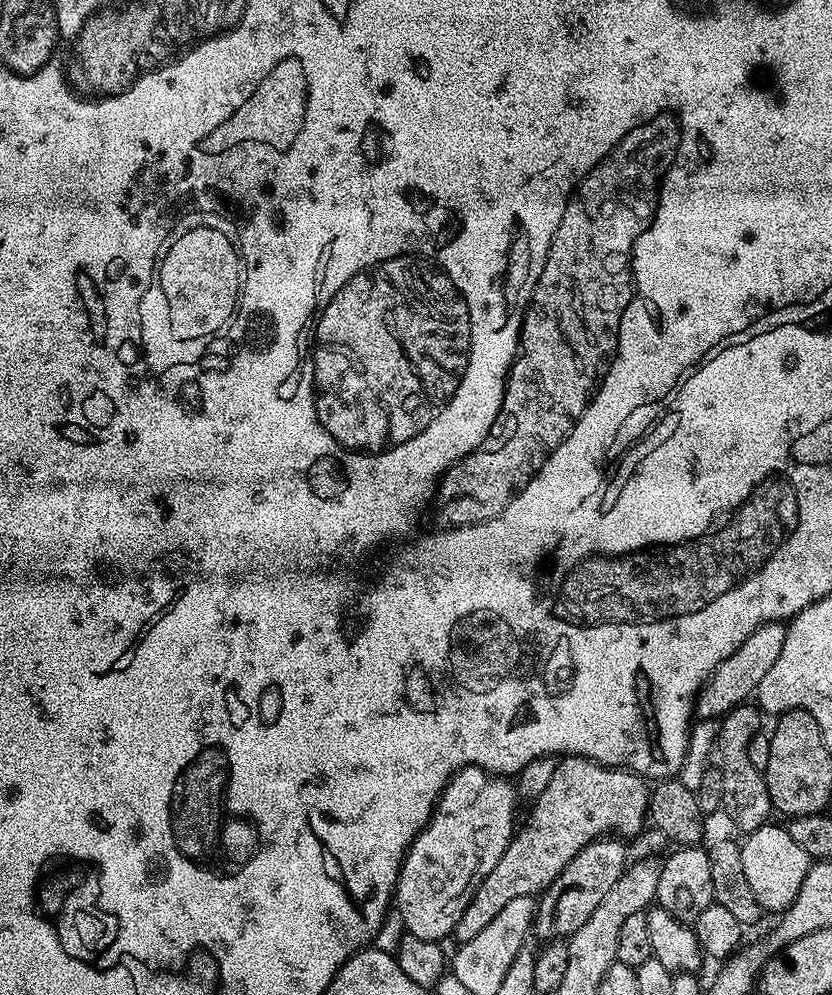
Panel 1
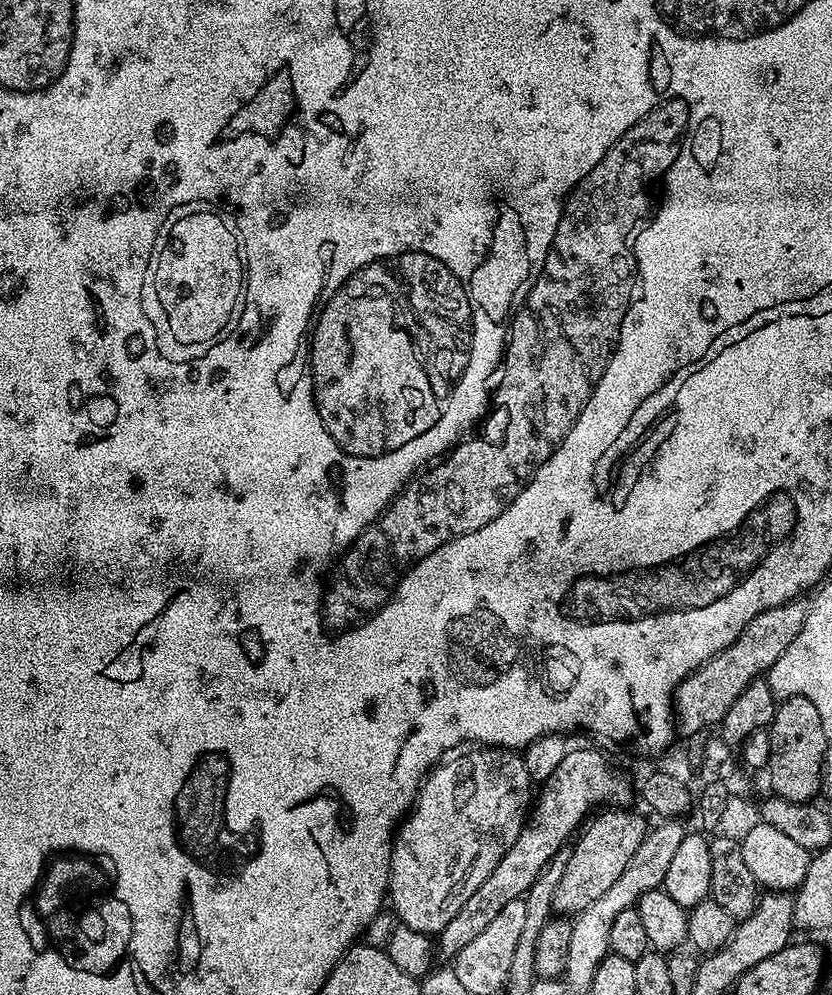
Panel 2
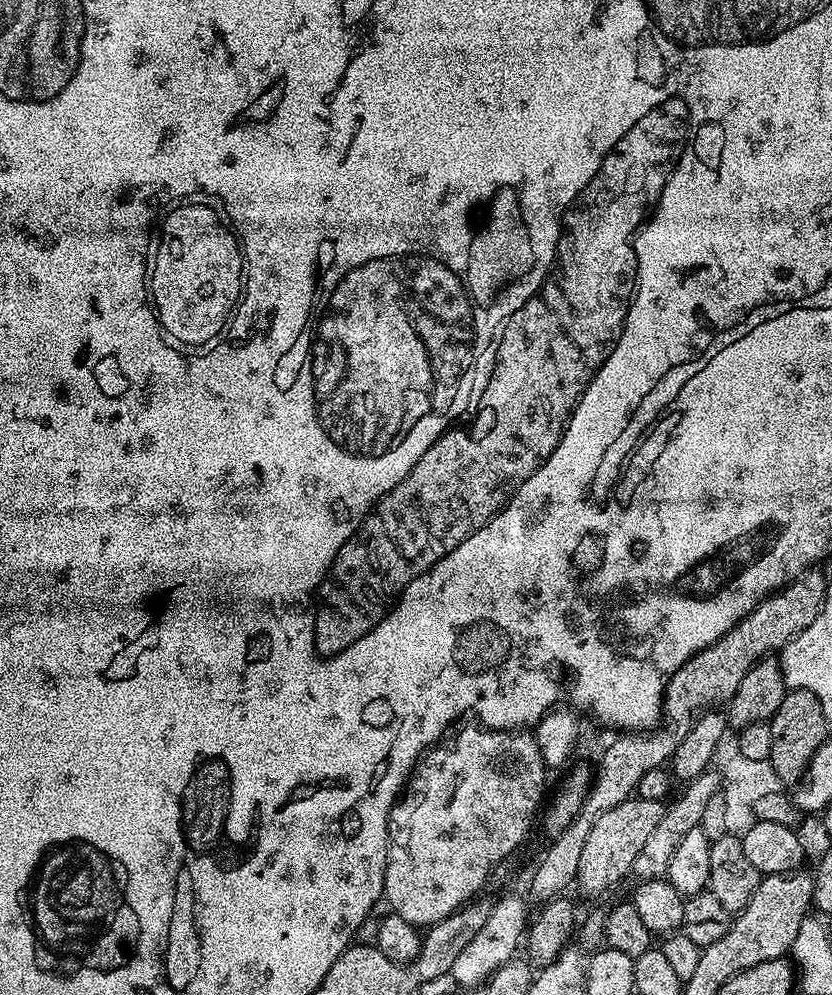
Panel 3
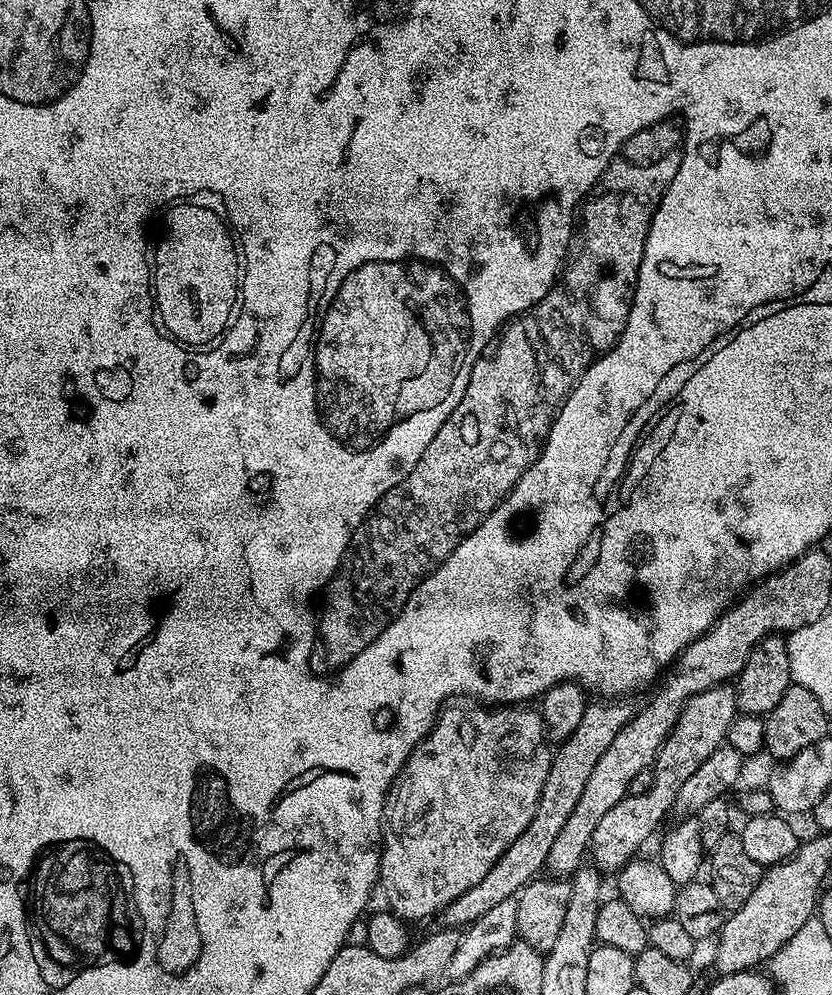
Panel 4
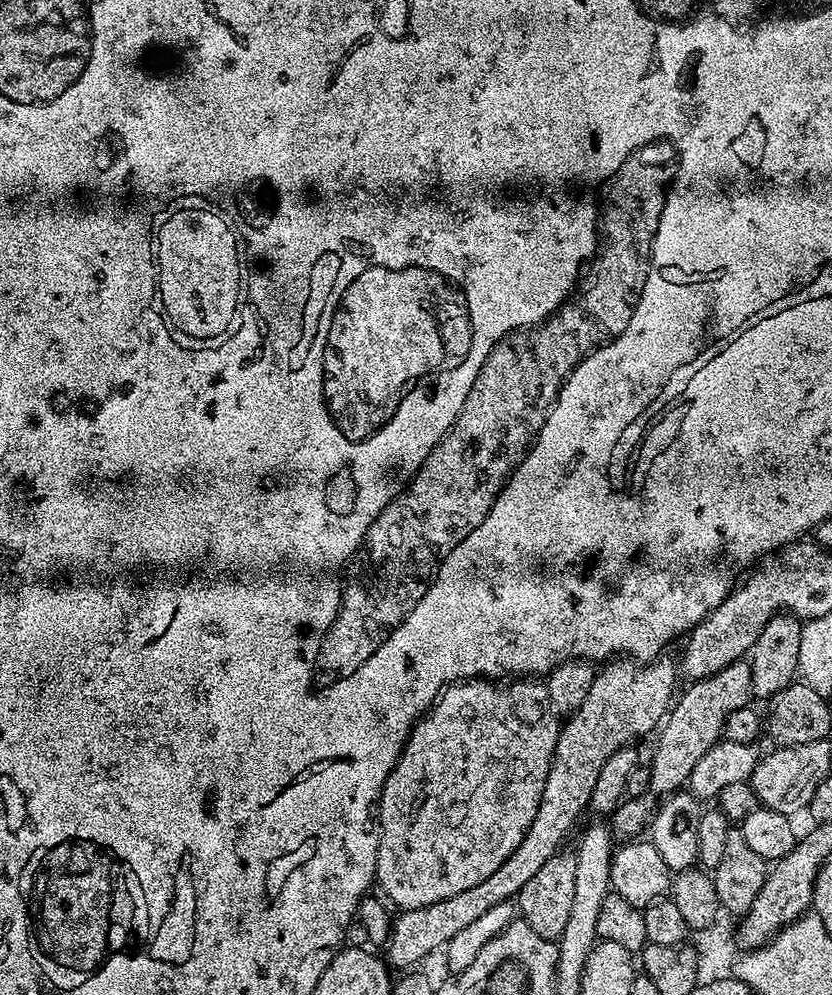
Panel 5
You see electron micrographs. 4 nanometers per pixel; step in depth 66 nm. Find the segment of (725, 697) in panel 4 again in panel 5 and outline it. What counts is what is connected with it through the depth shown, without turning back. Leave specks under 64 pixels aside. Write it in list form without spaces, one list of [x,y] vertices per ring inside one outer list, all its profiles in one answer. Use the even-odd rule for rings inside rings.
[[[747,659],[735,660],[730,666],[718,670],[701,680],[691,681],[684,693],[675,697],[670,711],[659,725],[660,737],[656,740],[656,749],[650,761],[650,786],[642,796],[633,796],[621,800],[616,811],[610,816],[610,831],[616,838],[636,838],[645,831],[653,812],[658,807],[657,798],[679,792],[687,785],[690,774],[694,774],[694,765],[705,756],[706,750],[714,746],[724,734],[724,723],[734,710],[749,707],[753,699],[752,679]]]

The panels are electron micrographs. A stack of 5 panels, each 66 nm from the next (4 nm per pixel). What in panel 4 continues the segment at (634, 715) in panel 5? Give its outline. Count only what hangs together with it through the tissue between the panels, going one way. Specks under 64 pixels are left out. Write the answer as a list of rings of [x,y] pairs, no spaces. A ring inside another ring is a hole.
[[[616,698],[596,703],[600,704],[589,703],[574,734],[570,734],[570,738],[563,740],[555,749],[530,826],[526,826],[526,830],[522,830],[522,834],[518,834],[518,838],[510,842],[502,858],[498,858],[498,862],[490,866],[486,878],[482,878],[478,886],[470,886],[466,894],[458,894],[458,898],[454,898],[454,902],[444,908],[442,919],[447,927],[461,930],[467,928],[493,906],[498,906],[498,902],[513,899],[531,880],[537,879],[545,871],[544,863],[550,854],[552,843],[558,838],[562,826],[566,826],[566,818],[570,818],[574,806],[578,806],[578,798],[582,798],[582,786],[586,786],[598,758],[602,758],[610,742],[614,742],[614,734],[618,734],[618,730],[622,730],[622,726],[626,726],[634,715],[634,708],[628,702],[621,702]]]

